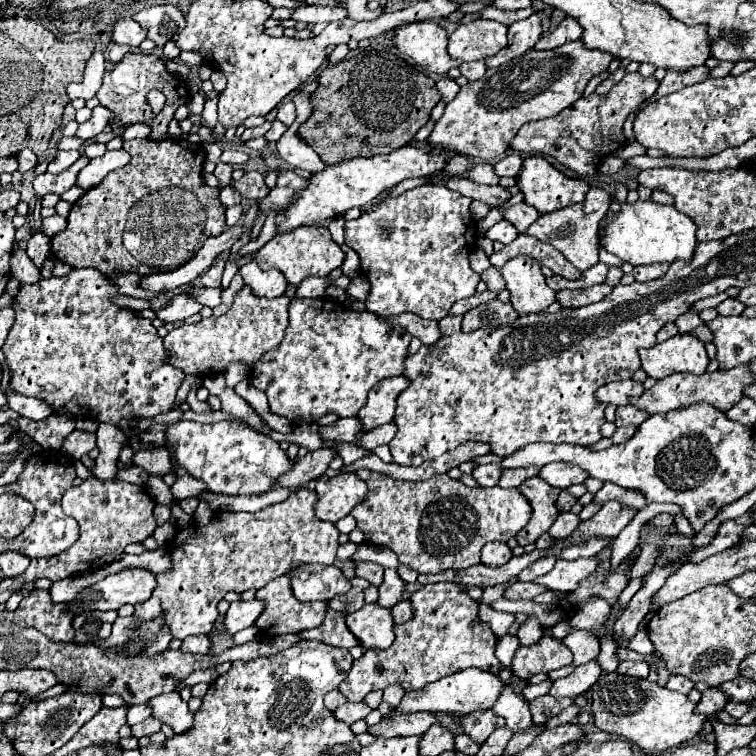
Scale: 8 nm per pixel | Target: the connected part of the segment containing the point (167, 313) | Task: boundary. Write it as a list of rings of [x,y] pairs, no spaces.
[[[179,293],[179,295],[175,295],[175,297],[167,303],[165,309],[159,309],[159,311],[155,311],[155,313],[157,313],[159,319],[163,319],[163,321],[167,321],[167,323],[177,323],[177,321],[187,319],[189,315],[199,313],[201,309],[203,309],[203,305],[201,305],[193,295],[189,295],[189,293]]]

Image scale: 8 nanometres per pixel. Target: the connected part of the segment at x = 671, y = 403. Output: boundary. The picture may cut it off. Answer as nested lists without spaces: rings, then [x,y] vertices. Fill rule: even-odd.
[[[739,365],[735,369],[729,371],[715,371],[715,373],[701,373],[701,375],[691,375],[691,373],[675,373],[669,375],[661,381],[657,381],[655,387],[643,391],[641,397],[631,399],[631,405],[647,411],[647,413],[667,413],[671,409],[679,409],[683,405],[691,405],[697,401],[705,401],[709,405],[713,405],[719,411],[727,411],[727,407],[731,407],[731,403],[739,401],[739,395],[743,395],[743,387],[753,383],[755,379],[749,373],[747,365]]]

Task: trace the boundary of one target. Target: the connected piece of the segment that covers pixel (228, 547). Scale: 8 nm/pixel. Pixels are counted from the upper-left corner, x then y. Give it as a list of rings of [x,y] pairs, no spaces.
[[[299,489],[283,503],[265,507],[257,513],[235,513],[235,511],[215,511],[209,525],[201,527],[191,523],[185,529],[179,529],[175,539],[169,543],[169,553],[173,567],[167,573],[157,575],[157,587],[153,595],[161,601],[163,611],[167,613],[165,623],[171,629],[171,635],[185,639],[189,635],[207,635],[217,619],[217,603],[225,597],[227,591],[243,593],[247,589],[261,589],[271,579],[285,575],[293,565],[299,563],[323,563],[331,565],[339,547],[339,531],[331,521],[321,521],[315,517],[317,493],[313,489]]]

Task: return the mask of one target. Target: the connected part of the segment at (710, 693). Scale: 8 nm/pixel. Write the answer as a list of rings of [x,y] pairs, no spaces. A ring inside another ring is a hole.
[[[709,687],[705,693],[703,693],[703,697],[701,697],[701,701],[699,701],[699,705],[697,705],[697,709],[695,711],[699,711],[701,715],[713,715],[713,713],[717,713],[717,711],[723,711],[725,709],[725,705],[727,705],[727,695],[719,689],[719,687]]]

